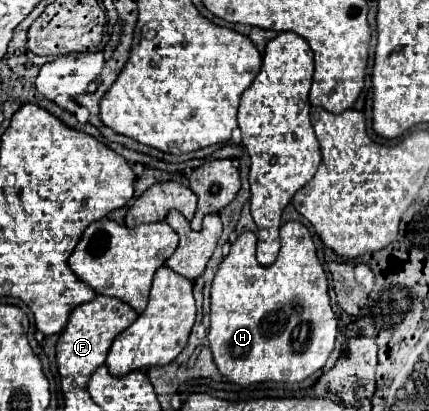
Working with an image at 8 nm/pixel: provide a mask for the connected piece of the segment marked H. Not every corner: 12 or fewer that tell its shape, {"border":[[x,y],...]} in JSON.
{"border":[[308,227],[270,267],[220,263],[210,349],[228,381],[300,383],[336,339]]}

